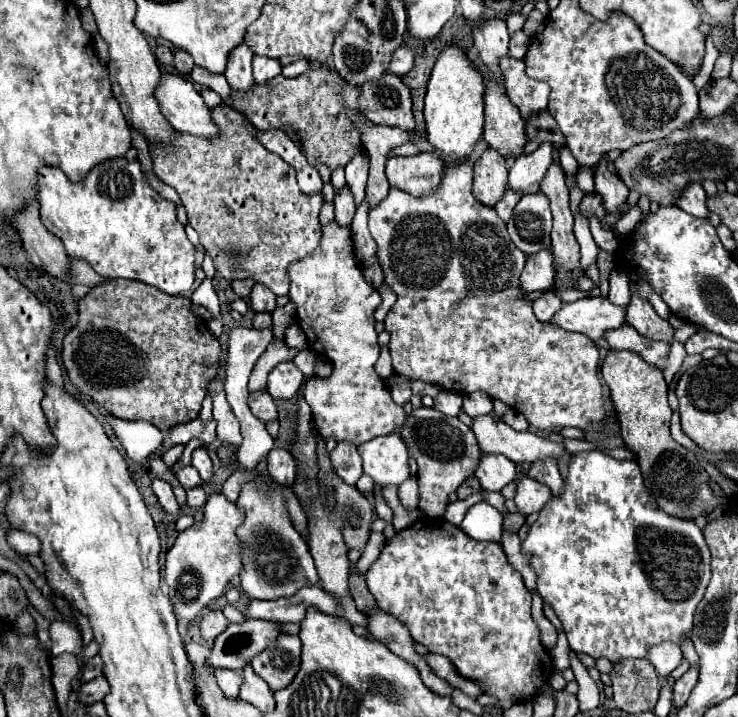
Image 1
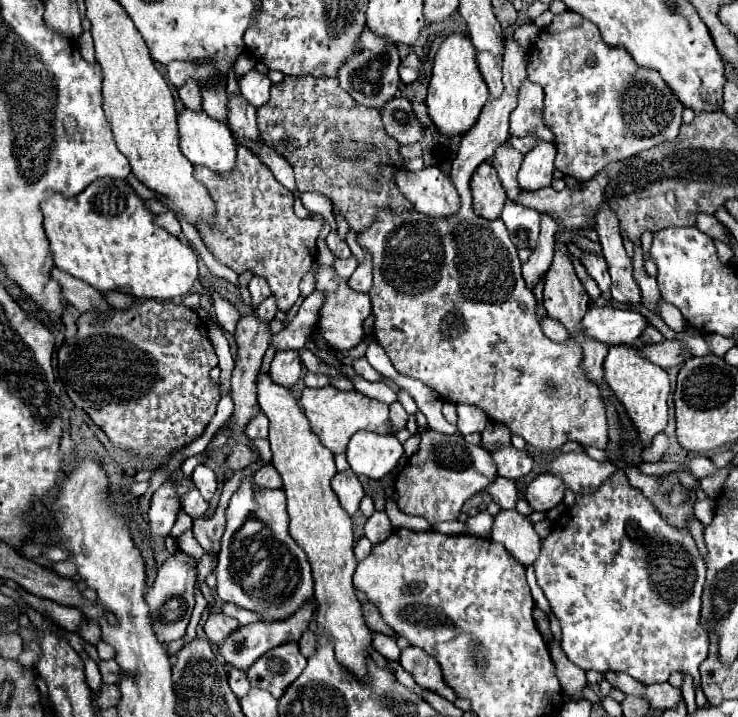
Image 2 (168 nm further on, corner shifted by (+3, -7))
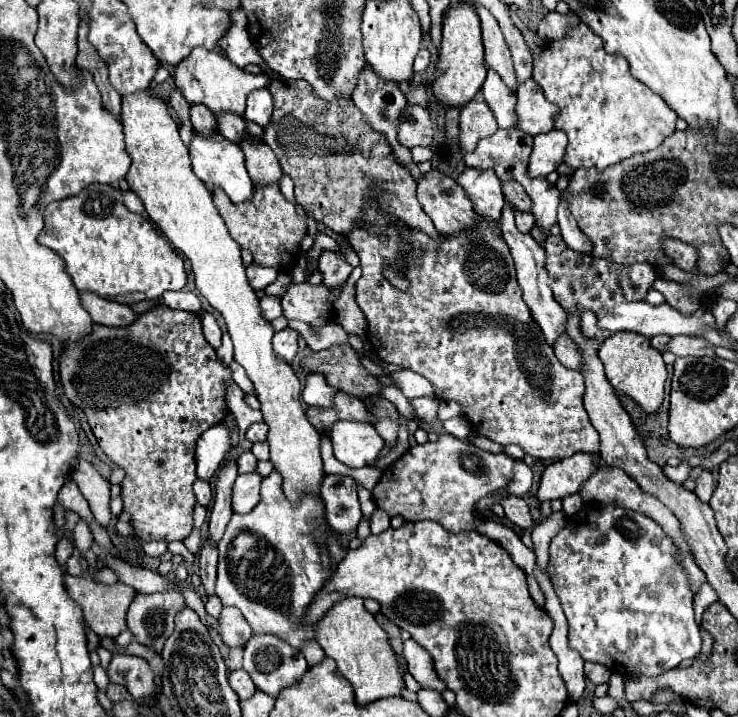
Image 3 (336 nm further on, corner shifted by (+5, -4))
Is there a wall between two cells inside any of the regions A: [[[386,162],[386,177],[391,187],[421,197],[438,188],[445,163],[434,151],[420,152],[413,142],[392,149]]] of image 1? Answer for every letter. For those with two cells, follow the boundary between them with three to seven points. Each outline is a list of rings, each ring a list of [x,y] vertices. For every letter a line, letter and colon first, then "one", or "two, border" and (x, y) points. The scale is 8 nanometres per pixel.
A: two, border (419, 152), (409, 156), (396, 155), (389, 159)

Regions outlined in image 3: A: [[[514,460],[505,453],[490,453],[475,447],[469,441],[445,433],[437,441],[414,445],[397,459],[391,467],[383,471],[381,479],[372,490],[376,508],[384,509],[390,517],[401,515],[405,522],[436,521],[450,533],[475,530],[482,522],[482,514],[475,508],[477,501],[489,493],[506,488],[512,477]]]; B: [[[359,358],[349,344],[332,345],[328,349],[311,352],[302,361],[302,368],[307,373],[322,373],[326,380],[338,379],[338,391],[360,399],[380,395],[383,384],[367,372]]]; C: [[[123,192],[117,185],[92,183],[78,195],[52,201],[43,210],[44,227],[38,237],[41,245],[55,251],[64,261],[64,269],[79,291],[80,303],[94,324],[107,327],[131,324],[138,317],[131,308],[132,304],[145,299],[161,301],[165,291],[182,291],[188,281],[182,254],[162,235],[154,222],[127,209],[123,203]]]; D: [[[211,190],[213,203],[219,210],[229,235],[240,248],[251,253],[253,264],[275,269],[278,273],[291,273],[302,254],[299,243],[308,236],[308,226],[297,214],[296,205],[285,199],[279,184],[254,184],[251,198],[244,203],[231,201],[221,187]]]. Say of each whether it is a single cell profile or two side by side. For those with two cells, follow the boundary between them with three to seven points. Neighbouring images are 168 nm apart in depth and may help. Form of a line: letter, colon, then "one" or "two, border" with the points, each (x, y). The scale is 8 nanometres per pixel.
A: one
B: one
C: two, border (79, 292), (81, 290), (91, 290), (130, 306)
D: one

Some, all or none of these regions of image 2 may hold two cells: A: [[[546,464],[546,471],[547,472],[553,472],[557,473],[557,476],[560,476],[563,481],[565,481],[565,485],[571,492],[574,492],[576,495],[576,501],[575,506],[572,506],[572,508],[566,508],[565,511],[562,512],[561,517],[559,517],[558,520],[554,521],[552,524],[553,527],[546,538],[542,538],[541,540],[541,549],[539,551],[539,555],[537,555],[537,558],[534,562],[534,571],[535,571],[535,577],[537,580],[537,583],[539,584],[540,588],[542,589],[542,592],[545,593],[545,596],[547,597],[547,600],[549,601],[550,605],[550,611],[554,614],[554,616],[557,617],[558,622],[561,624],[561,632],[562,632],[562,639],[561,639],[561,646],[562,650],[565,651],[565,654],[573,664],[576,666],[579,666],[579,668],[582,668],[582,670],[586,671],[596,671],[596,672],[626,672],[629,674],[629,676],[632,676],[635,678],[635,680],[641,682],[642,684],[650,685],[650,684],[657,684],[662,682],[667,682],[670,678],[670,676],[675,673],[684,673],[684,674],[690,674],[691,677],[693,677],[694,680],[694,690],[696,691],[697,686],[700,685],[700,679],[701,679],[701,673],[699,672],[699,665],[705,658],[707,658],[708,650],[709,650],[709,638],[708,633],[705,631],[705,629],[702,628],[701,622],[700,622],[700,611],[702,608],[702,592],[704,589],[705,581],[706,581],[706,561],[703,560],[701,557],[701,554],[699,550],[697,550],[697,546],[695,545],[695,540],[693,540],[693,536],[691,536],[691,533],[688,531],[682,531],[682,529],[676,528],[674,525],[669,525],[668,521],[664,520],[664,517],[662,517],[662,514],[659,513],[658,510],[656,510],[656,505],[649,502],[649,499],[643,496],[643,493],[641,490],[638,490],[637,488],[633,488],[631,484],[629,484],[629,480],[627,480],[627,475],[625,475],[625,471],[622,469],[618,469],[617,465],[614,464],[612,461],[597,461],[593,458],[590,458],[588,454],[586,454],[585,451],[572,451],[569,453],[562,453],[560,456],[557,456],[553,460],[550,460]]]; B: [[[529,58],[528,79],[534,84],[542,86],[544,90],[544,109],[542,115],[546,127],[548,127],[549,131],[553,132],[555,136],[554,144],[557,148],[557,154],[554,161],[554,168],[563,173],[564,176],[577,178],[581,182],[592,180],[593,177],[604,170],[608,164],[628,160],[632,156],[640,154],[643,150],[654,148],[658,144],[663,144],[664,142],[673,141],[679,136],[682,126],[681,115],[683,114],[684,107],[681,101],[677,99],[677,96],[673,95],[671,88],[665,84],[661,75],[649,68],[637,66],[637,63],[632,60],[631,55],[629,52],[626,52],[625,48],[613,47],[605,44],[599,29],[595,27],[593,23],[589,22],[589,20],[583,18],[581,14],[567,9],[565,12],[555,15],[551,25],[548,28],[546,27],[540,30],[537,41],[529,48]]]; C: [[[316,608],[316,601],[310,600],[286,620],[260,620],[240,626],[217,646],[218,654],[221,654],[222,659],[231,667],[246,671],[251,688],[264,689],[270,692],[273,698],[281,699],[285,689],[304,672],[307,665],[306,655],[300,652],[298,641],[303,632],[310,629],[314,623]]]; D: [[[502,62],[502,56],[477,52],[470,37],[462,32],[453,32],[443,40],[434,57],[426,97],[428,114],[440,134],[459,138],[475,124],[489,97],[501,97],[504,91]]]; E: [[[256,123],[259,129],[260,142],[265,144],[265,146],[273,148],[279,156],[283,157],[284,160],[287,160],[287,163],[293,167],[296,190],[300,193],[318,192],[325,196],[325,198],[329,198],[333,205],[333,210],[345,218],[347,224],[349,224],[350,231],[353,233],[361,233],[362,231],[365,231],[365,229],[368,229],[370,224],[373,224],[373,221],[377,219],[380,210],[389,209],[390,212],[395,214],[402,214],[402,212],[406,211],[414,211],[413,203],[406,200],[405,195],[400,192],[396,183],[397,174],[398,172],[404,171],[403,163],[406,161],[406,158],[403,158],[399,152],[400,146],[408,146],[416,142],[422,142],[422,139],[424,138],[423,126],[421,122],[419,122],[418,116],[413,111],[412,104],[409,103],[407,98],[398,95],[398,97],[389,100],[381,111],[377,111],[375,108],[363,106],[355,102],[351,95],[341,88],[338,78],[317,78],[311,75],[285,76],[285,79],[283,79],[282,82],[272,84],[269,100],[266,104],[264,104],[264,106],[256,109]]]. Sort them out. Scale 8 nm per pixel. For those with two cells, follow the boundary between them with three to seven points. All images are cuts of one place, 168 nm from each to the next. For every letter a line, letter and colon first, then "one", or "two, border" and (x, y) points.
A: two, border (618, 469), (594, 492), (578, 493), (576, 495)
B: one
C: two, border (297, 642), (294, 640), (286, 641), (268, 649), (246, 671)
D: two, border (478, 52), (476, 54), (477, 67), (490, 96)
E: two, border (380, 111), (384, 129), (400, 145)

